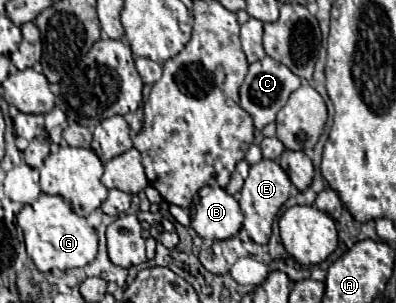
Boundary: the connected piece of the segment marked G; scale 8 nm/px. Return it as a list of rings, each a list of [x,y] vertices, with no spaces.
[[[41,193],[37,201],[31,205],[23,205],[23,209],[17,215],[17,224],[21,225],[25,235],[27,253],[37,265],[39,271],[47,273],[51,269],[73,269],[83,267],[91,263],[97,255],[97,233],[95,229],[85,221],[85,217],[79,217],[69,201],[65,201],[59,195],[47,195]]]

